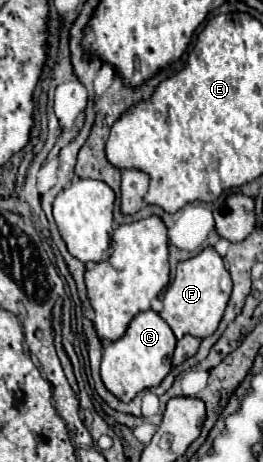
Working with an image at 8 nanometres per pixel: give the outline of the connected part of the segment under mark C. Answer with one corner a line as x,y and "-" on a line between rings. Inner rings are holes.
154,310
136,314
126,334
104,348
100,374
106,390
112,392
120,402
130,402
138,392
160,386
160,382
166,378
166,374
172,368
170,360
172,360
174,348
176,348
176,338
170,326

